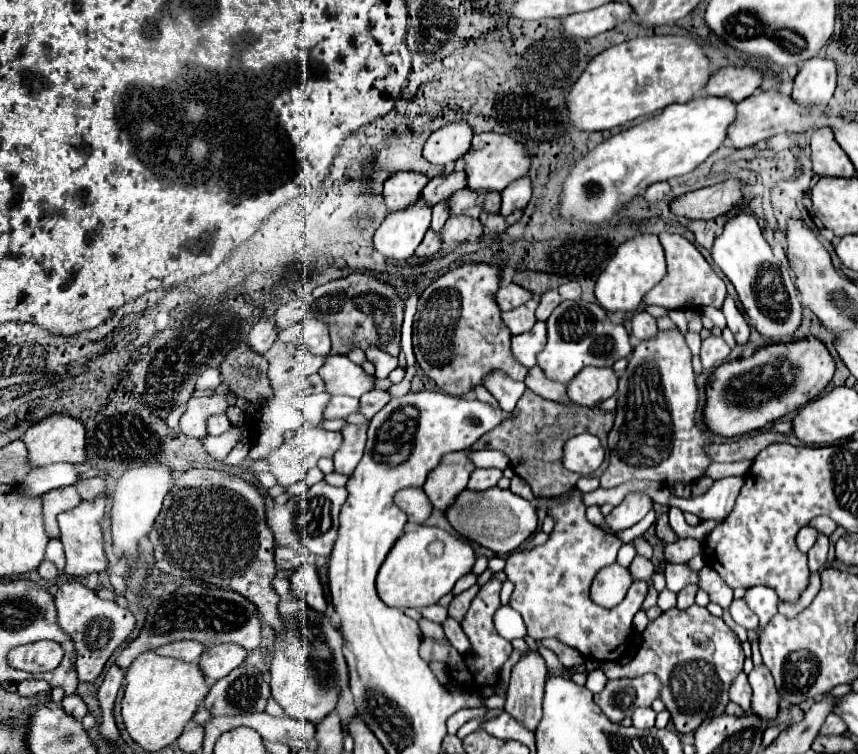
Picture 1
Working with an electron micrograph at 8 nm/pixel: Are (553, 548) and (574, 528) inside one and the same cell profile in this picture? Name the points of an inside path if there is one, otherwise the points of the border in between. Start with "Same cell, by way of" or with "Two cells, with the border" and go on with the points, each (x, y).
Same cell, by way of (568, 536)

